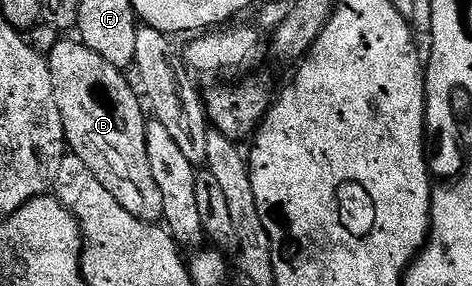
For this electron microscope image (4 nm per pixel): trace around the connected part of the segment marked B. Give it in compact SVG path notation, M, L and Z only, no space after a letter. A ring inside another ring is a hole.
M77 38L59 39L62 40L48 54L48 62L52 73L52 89L56 93L56 105L64 121L67 148L76 157L80 157L80 161L84 161L88 169L92 169L96 181L100 181L100 185L104 185L104 189L108 189L108 193L112 193L112 197L116 197L116 201L120 201L120 205L124 205L124 209L128 209L132 217L145 223L158 223L164 213L164 197L152 178L152 165L148 165L148 115L135 84L130 84L122 76L125 75L123 68L108 65L108 61L100 57L100 53L92 53L92 49L85 47Z

